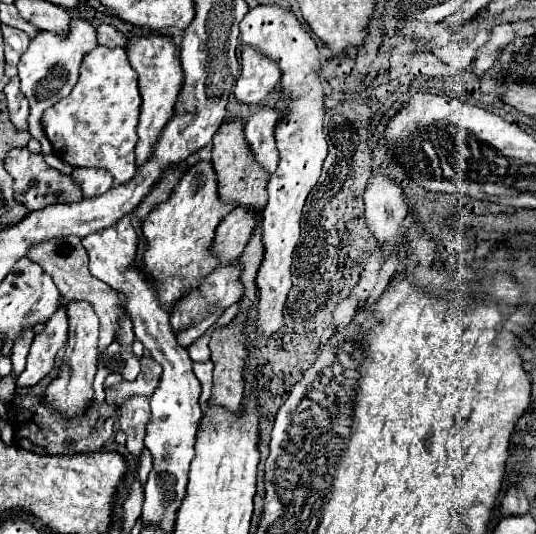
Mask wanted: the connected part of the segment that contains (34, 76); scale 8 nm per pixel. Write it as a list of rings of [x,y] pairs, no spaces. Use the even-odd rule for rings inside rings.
[[[71,18],[71,30],[67,30],[67,34],[63,38],[59,38],[57,34],[47,34],[45,30],[39,30],[39,34],[35,34],[35,38],[29,40],[29,48],[23,52],[21,60],[19,60],[19,78],[21,78],[21,92],[29,98],[29,106],[31,106],[31,114],[29,114],[29,134],[41,142],[42,154],[55,154],[49,140],[45,138],[45,134],[41,132],[41,124],[39,118],[43,114],[45,108],[57,104],[61,98],[65,98],[73,86],[77,84],[77,76],[79,76],[79,64],[81,58],[91,52],[97,46],[95,40],[95,28],[83,20],[83,18]]]

